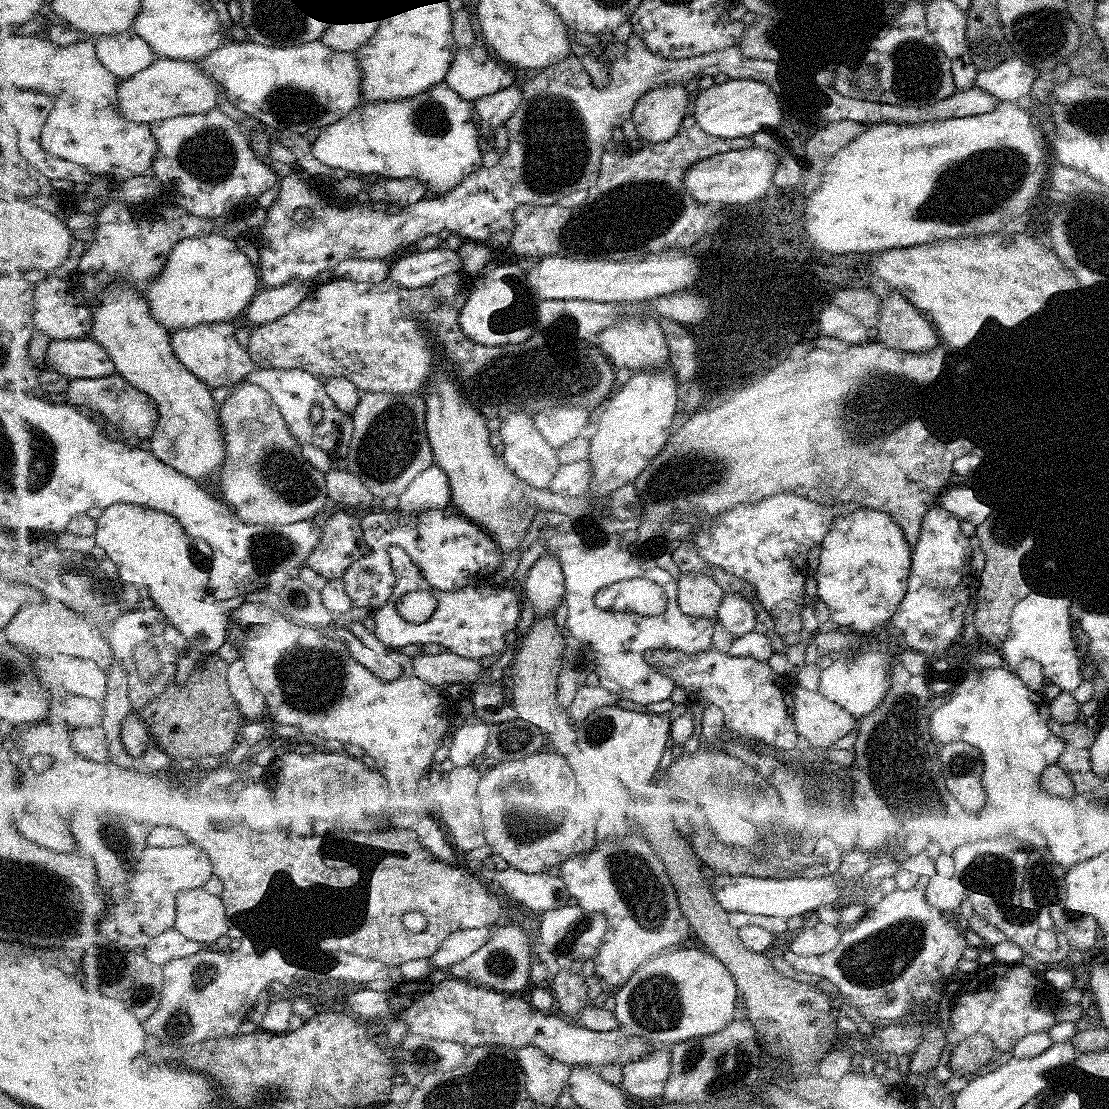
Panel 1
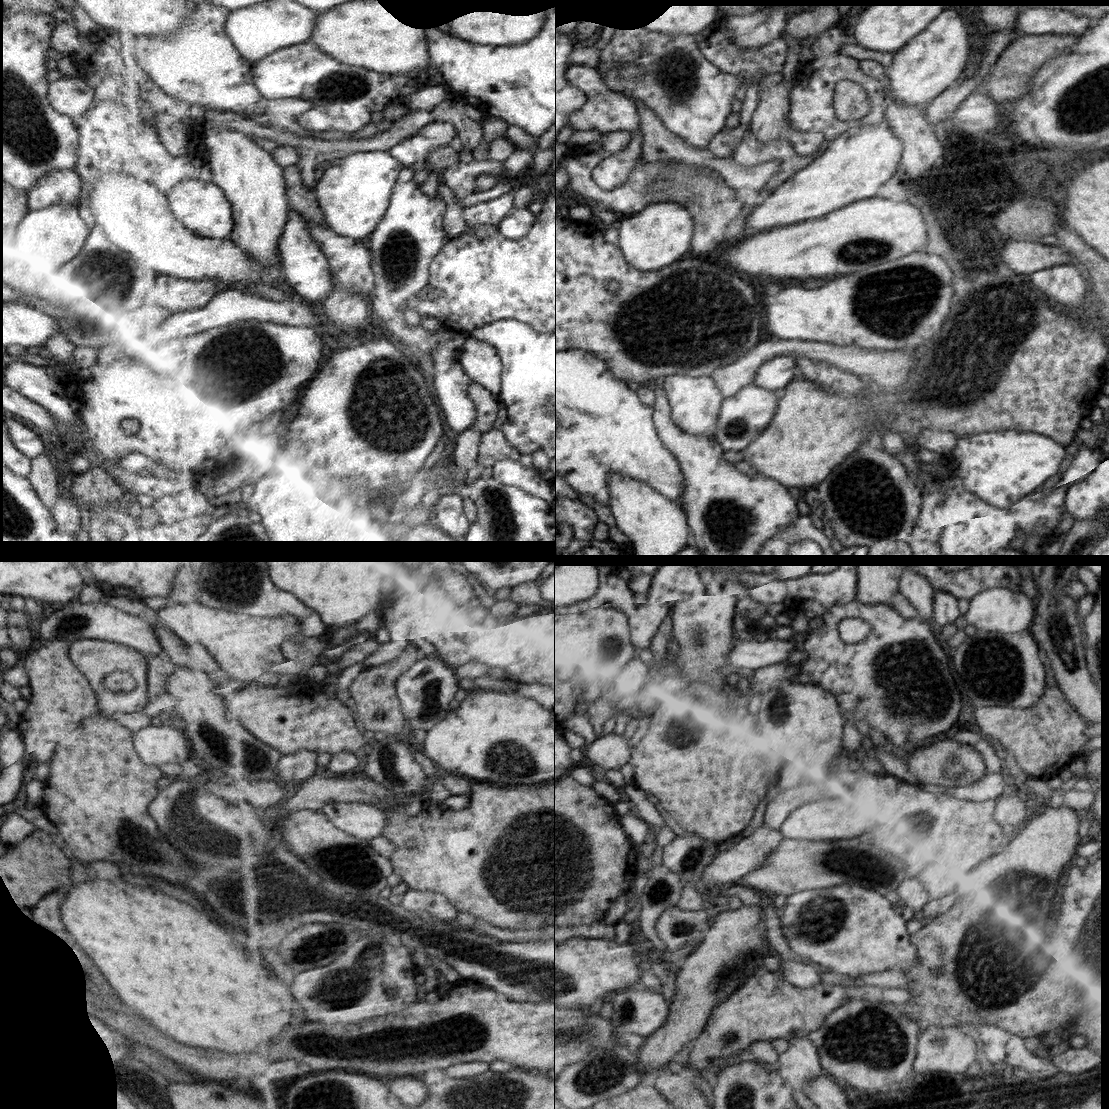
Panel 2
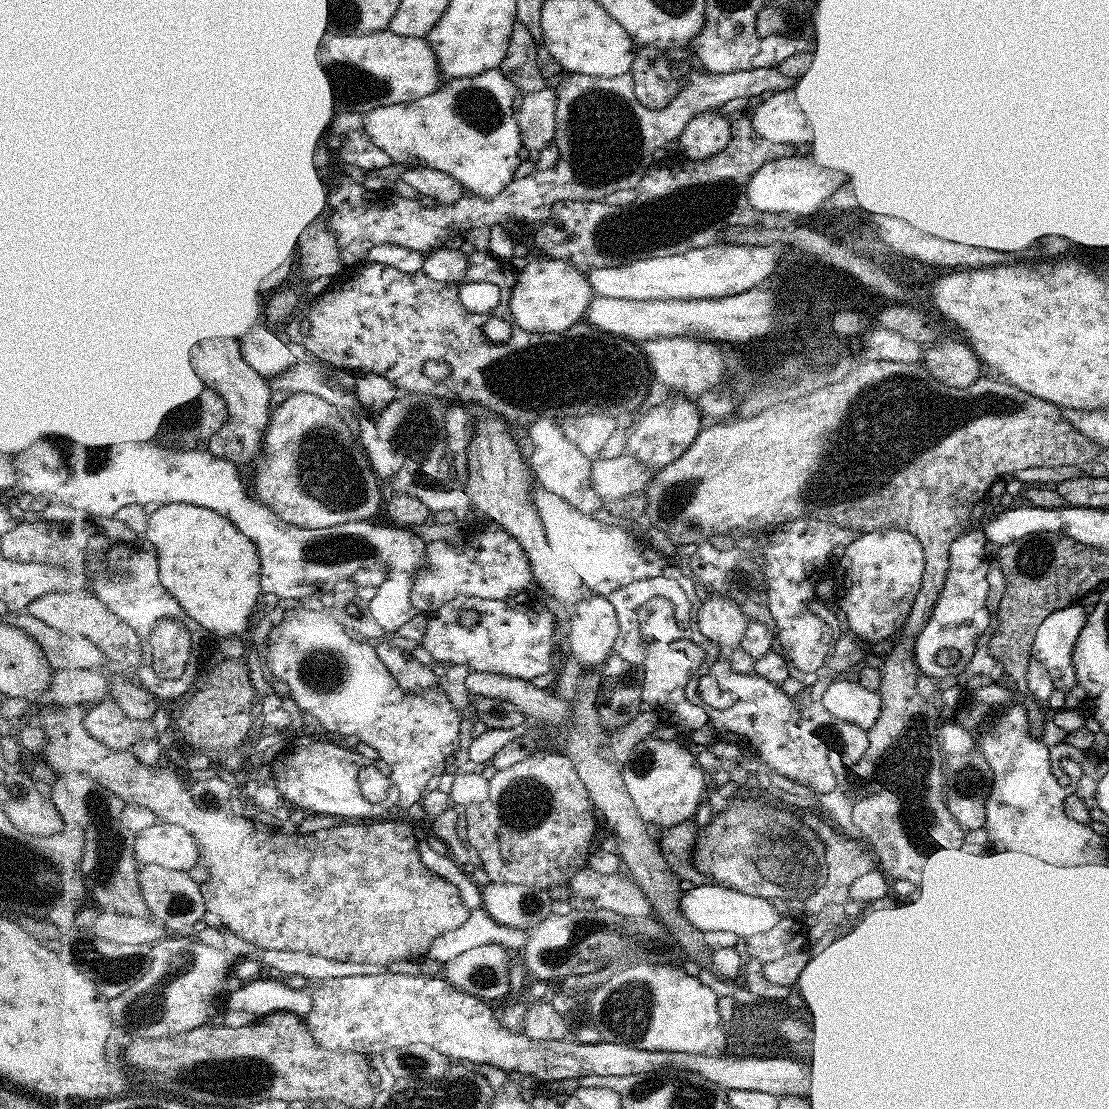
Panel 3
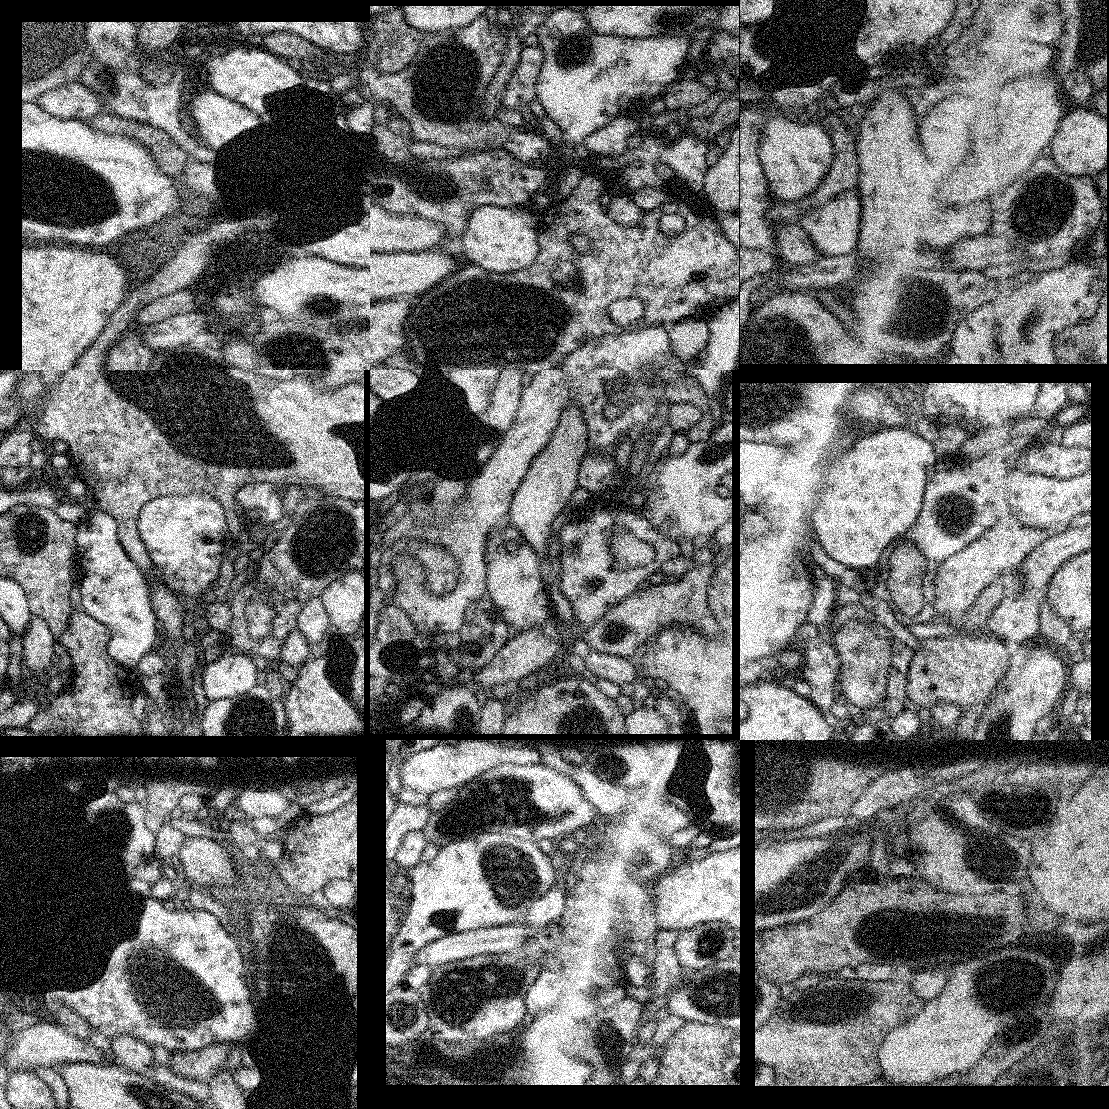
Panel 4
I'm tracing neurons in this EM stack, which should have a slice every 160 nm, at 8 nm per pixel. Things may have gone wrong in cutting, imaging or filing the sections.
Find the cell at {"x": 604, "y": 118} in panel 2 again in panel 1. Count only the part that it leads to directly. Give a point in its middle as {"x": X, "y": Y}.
{"x": 497, "y": 110}

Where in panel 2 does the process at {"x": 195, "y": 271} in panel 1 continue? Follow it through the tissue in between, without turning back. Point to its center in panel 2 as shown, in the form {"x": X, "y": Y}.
{"x": 357, "y": 194}

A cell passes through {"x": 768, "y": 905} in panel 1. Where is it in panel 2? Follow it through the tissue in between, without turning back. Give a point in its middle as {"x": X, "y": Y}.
{"x": 821, "y": 820}

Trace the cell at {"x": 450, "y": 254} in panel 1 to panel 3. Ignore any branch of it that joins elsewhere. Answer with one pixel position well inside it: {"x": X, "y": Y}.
{"x": 445, "y": 265}

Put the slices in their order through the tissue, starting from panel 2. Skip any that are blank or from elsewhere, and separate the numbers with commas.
2, 4, 3, 1

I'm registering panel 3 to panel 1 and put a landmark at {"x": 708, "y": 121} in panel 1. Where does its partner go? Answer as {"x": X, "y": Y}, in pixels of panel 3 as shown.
{"x": 756, "y": 130}

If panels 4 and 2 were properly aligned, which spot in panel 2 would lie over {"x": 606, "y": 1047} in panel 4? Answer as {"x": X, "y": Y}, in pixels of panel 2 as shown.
{"x": 738, "y": 1093}

